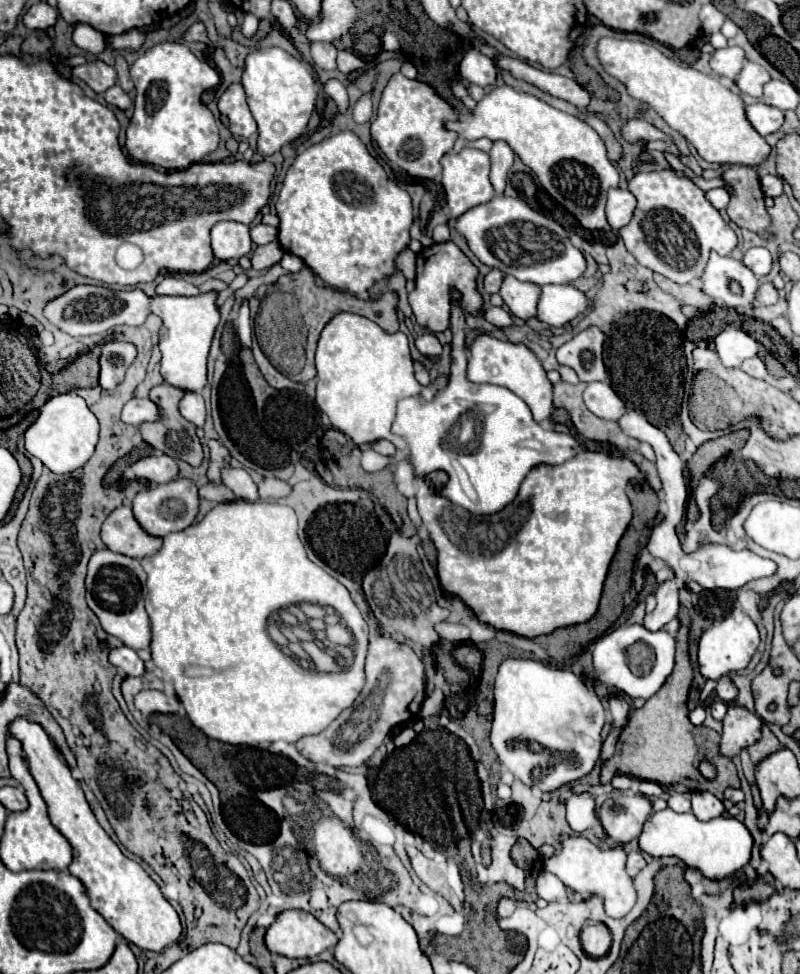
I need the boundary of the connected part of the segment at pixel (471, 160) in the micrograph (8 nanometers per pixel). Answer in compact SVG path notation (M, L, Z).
M464 147L460 153L452 153L452 151L446 153L440 163L444 167L442 185L446 191L446 201L448 201L448 207L452 211L452 217L458 217L464 211L468 211L470 207L476 207L480 203L488 203L494 197L494 187L490 183L490 157L488 157L488 153Z

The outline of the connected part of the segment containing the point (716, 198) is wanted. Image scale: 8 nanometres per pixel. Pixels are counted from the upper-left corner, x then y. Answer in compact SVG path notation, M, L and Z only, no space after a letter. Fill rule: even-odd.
M710 189L706 191L706 199L716 207L716 209L724 209L730 201L730 195L724 189Z

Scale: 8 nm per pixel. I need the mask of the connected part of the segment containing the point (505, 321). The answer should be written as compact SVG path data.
M490 307L486 313L484 313L484 319L490 321L492 325L496 325L498 329L508 329L512 327L512 317L502 309L502 307Z

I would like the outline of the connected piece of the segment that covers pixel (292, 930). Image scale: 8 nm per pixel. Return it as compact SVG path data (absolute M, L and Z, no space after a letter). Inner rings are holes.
M288 909L276 915L276 921L268 927L266 931L266 947L272 953L284 955L284 957L316 957L320 955L324 949L330 949L338 943L338 937L326 927L322 925L312 913L306 911L298 911L298 909Z

